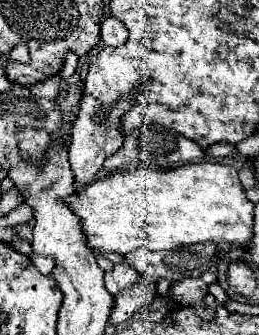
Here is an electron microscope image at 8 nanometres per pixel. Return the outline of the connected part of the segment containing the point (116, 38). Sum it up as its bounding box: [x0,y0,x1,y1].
[101,17,129,47]

